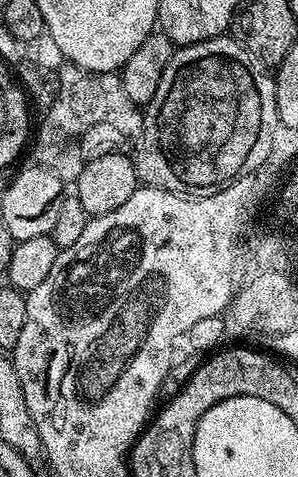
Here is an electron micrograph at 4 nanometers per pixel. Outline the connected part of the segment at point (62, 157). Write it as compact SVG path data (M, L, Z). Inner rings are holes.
M65 62L55 72L57 77L57 93L41 120L41 129L36 129L35 139L31 144L31 152L37 155L36 163L40 167L51 170L63 182L75 182L79 174L83 174L83 166L91 162L102 152L134 151L135 145L141 138L143 123L142 109L131 98L127 98L127 90L123 90L123 82L117 72L92 72L80 68L78 64Z

